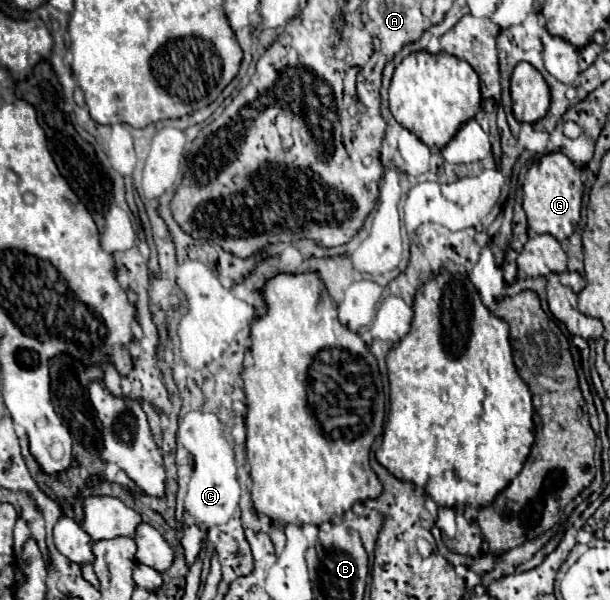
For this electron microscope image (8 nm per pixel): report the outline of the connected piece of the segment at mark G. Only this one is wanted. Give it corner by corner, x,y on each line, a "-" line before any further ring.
546,154
538,162
534,162
526,174
522,190
530,230
534,230
536,234
550,234
560,242
574,232
574,226
580,220
584,184
580,180
580,170
564,154

